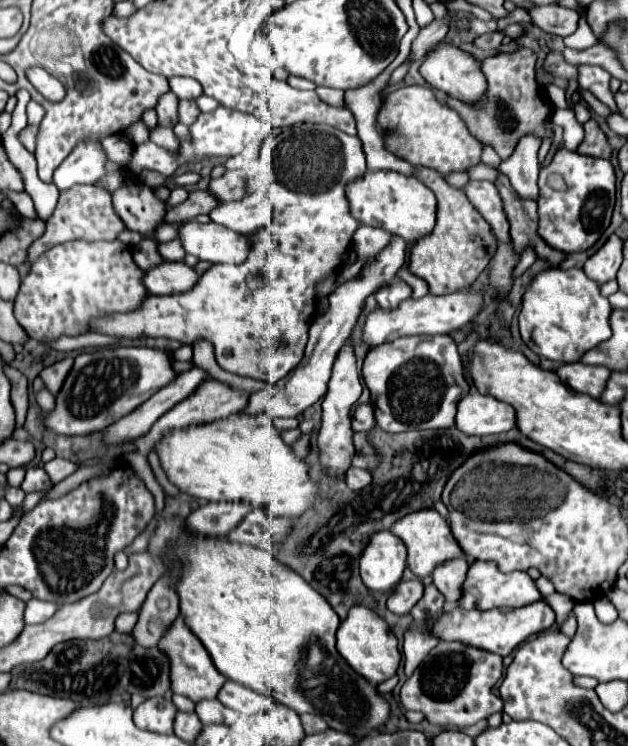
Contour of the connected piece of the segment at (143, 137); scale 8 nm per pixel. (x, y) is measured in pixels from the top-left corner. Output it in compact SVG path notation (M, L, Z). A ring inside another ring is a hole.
M138 121L138 123L134 123L134 125L126 131L126 137L128 137L134 145L138 145L138 143L146 143L146 141L148 141L148 129L144 127L142 121Z

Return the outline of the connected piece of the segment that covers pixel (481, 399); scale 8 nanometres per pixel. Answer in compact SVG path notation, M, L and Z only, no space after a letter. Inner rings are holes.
M468 393L458 403L456 427L466 435L496 435L516 427L514 409L490 395Z

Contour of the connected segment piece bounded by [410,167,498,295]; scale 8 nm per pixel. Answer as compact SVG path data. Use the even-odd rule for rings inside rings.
M416 167L414 177L422 183L430 185L438 201L438 217L434 225L434 233L430 237L420 237L410 249L410 271L422 277L430 285L432 295L448 295L462 287L470 287L478 275L490 265L496 253L496 237L486 219L480 217L478 209L470 203L464 189L456 189L446 183L446 179L426 167Z

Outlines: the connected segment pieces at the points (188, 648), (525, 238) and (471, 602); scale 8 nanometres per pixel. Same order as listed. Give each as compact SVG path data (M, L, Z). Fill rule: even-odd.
M178 617L168 629L168 633L160 639L158 649L162 649L162 653L170 657L170 687L176 695L184 695L194 703L202 699L216 699L218 689L222 689L222 685L228 681L222 673L218 673L208 651L204 649L200 639L186 627L182 617Z
M506 175L498 177L496 187L504 201L504 211L510 221L510 237L512 237L516 253L522 255L526 247L532 247L538 259L546 259L552 267L558 267L566 259L566 253L558 253L558 249L550 249L550 245L546 245L542 241L542 237L538 237L536 201L522 199L514 191L514 187L510 185Z
M476 561L470 565L468 569L468 577L464 581L464 595L460 599L460 607L462 609L494 609L494 607L524 607L530 603L540 601L542 595L534 583L534 579L530 579L528 573L524 571L512 571L512 573L502 573L498 569L498 565L494 565L492 561Z

